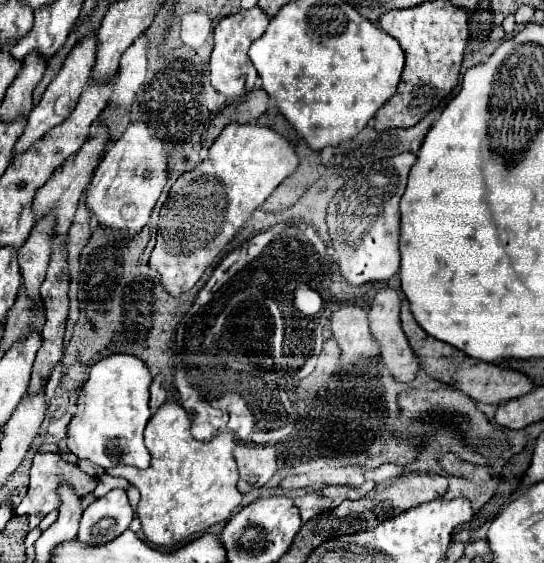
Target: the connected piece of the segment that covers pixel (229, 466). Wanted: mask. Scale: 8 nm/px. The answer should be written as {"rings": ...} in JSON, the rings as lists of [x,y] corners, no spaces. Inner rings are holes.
{"rings":[[[176,397],[162,403],[146,425],[146,447],[152,455],[148,469],[118,465],[108,475],[128,479],[140,491],[140,505],[136,515],[142,521],[142,531],[154,545],[172,545],[192,533],[204,531],[212,523],[228,519],[234,507],[240,505],[242,493],[236,489],[238,469],[234,459],[236,437],[220,433],[204,443],[192,437],[190,417]]]}

